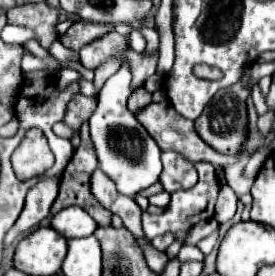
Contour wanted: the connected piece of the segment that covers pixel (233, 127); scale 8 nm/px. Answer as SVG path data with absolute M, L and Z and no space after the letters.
M245 70L243 78L239 84L219 90L215 98L205 106L205 112L195 120L195 130L197 134L209 144L213 150L221 154L231 154L237 156L241 152L241 144L245 140L245 126L247 126L247 112L245 112L245 100L251 94L247 90L247 80L249 80L249 70Z

